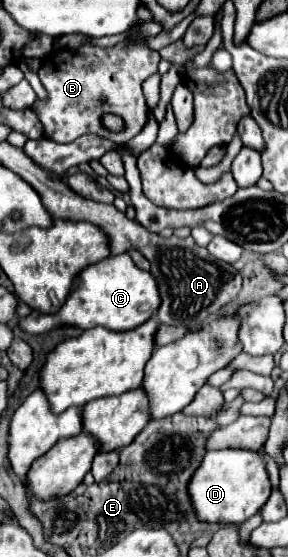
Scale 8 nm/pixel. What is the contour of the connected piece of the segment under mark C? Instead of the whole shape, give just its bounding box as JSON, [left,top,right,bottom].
[19,254,161,334]

